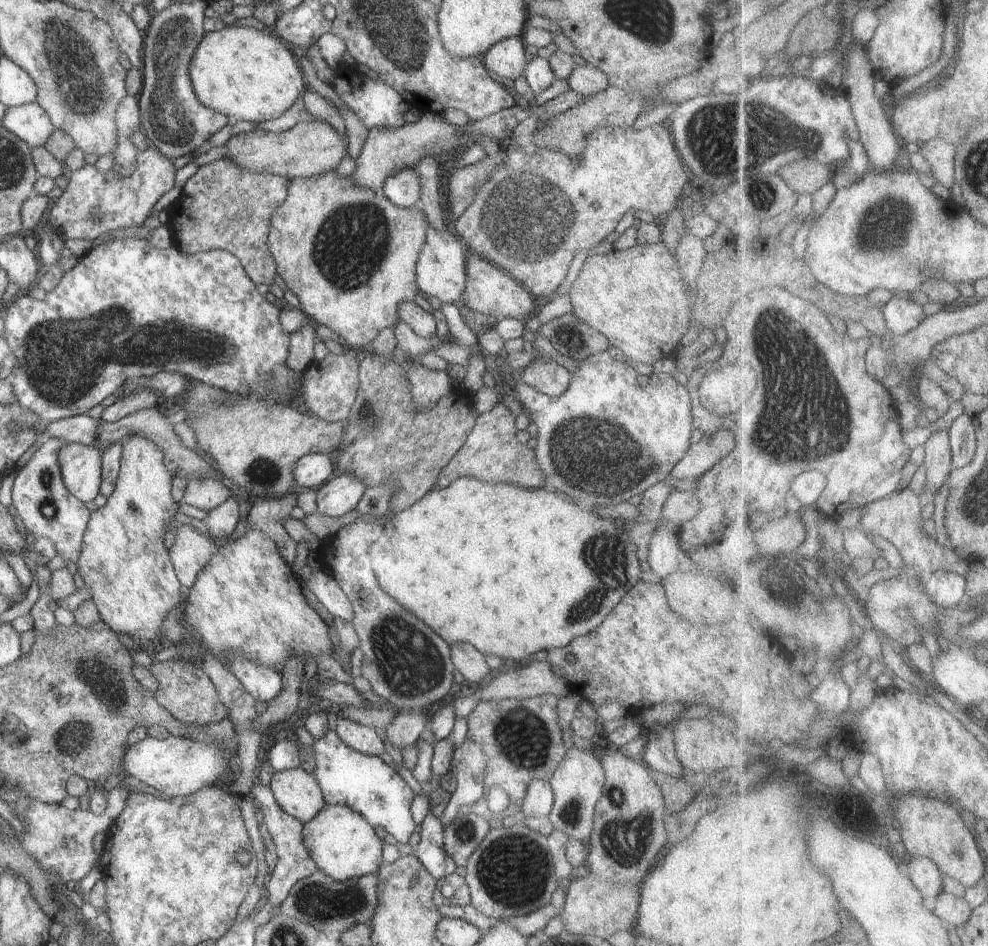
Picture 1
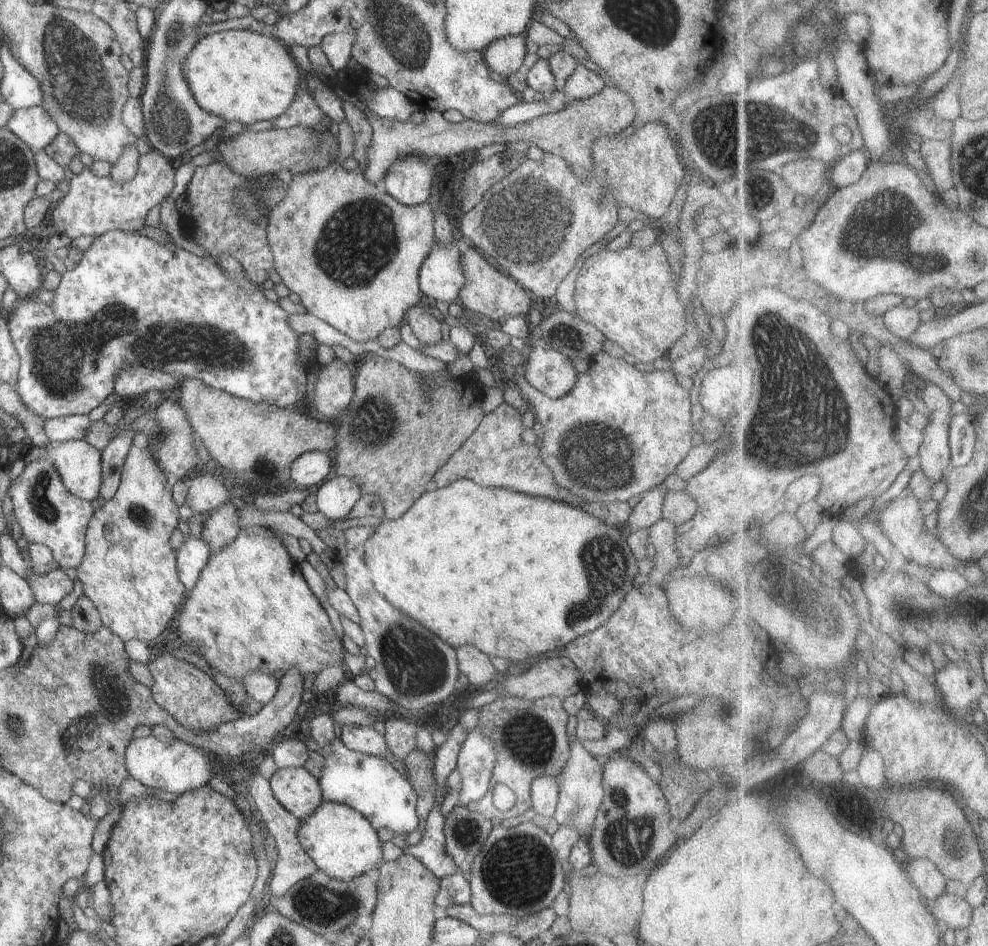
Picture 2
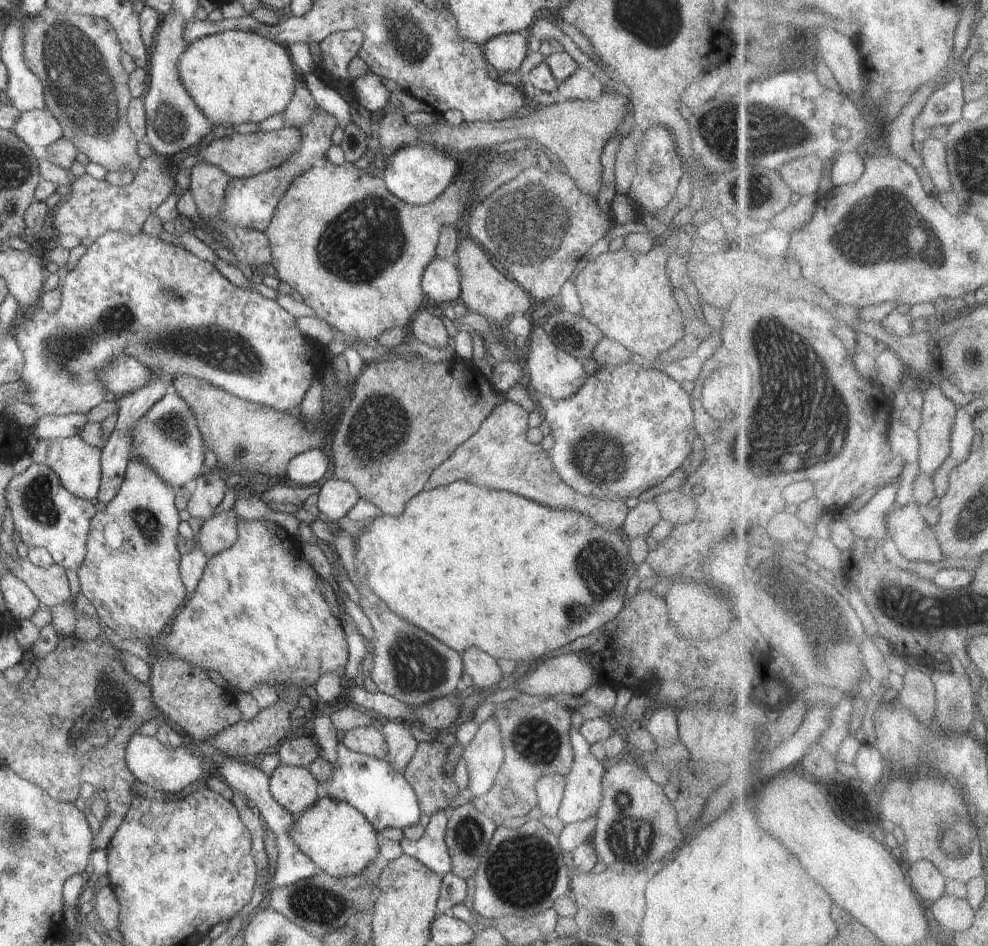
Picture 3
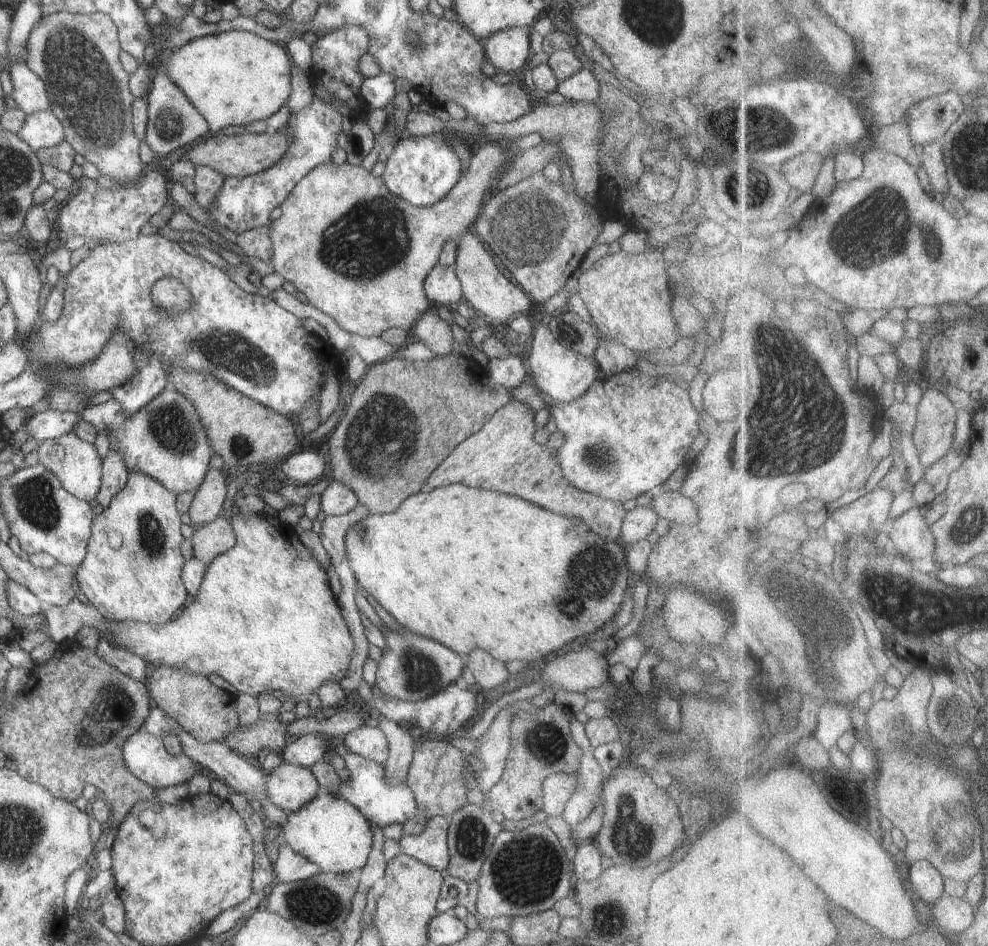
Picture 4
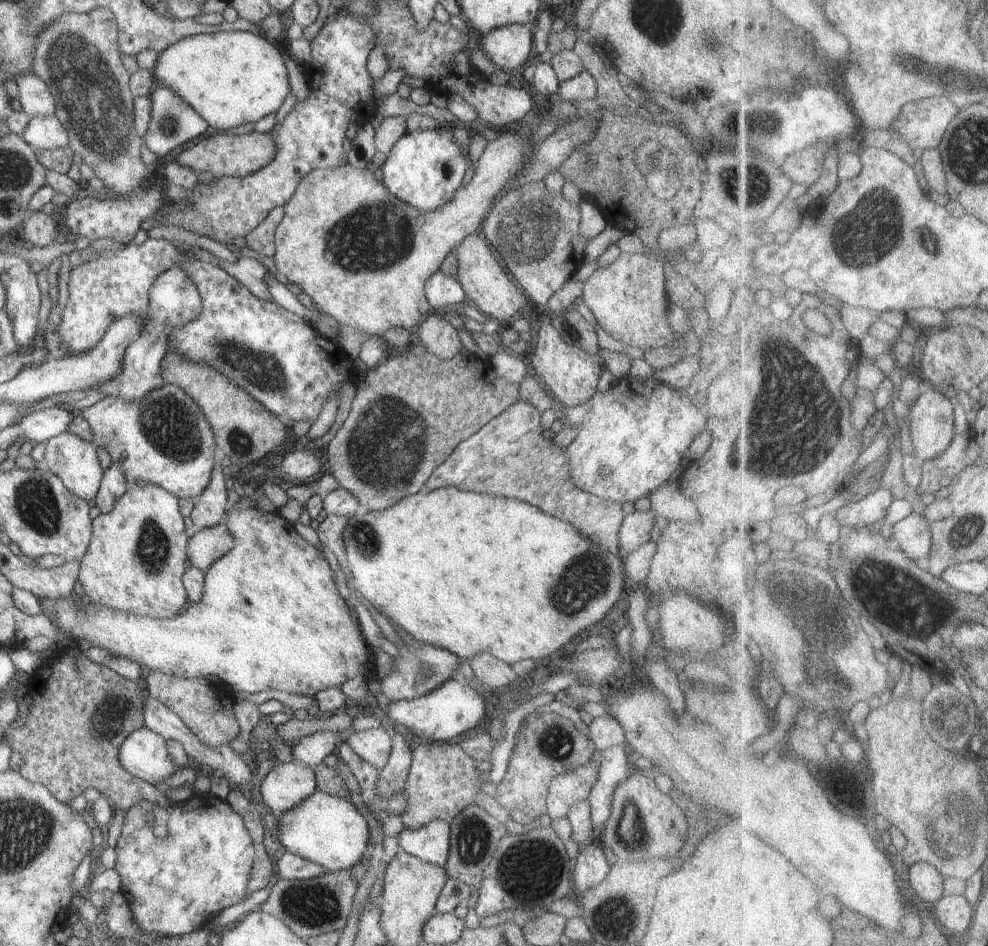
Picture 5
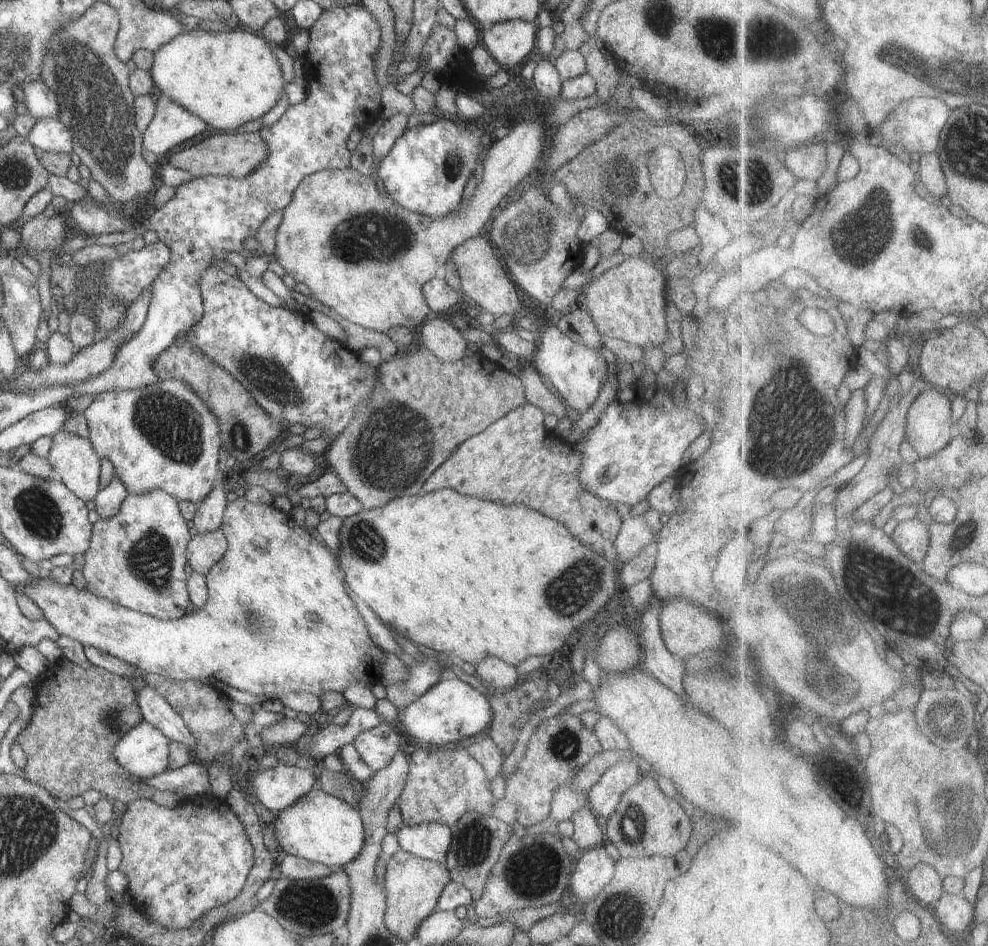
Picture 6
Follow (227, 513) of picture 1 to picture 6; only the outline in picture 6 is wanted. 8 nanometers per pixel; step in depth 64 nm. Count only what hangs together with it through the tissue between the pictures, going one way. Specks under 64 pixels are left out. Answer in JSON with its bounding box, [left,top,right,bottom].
[186,529,228,576]

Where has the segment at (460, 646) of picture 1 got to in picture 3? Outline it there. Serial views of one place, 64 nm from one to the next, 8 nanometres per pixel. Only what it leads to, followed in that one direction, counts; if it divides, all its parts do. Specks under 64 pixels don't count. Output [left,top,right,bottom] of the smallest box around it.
[460,647,503,691]

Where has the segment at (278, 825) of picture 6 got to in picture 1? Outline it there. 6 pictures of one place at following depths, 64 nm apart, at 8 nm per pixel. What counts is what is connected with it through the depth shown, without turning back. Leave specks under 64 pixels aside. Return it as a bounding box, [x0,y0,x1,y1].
[302,804,384,881]

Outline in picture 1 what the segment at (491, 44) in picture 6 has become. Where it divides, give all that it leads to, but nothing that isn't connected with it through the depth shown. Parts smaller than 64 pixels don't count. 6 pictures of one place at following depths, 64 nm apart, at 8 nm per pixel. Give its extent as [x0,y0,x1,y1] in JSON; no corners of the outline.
[482,37,526,80]

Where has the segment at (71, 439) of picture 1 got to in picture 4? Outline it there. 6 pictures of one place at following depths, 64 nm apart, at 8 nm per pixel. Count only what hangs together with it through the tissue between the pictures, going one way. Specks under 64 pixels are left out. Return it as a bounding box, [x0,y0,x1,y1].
[23,409,81,443]

